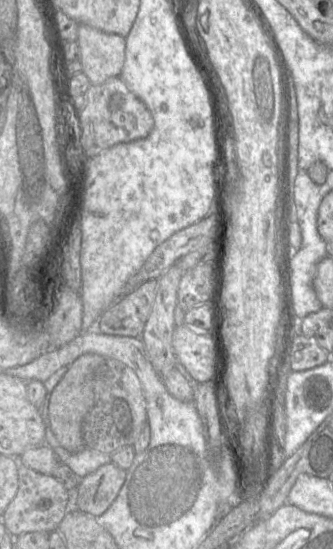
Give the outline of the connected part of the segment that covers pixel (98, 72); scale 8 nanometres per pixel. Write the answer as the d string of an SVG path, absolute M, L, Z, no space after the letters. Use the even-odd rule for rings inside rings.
M80 24L77 43L80 49L82 72L91 84L99 85L110 77L120 76L125 61L126 38L112 33L103 32L87 24Z

